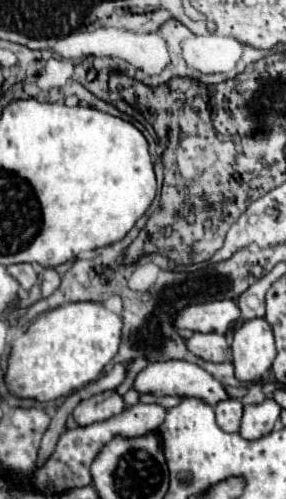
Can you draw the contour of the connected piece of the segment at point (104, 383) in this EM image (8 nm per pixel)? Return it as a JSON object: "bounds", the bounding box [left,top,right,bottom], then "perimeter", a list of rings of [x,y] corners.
{"bounds":[79,362,129,398],"perimeter":[[[129,362],[115,364],[105,376],[101,376],[101,378],[95,380],[95,382],[91,382],[91,384],[89,384],[89,390],[87,390],[87,386],[81,388],[81,390],[79,390],[81,396],[83,396],[83,398],[89,398],[89,396],[99,394],[99,392],[105,392],[105,390],[115,390],[115,388],[125,380],[127,368],[129,368]]]}

